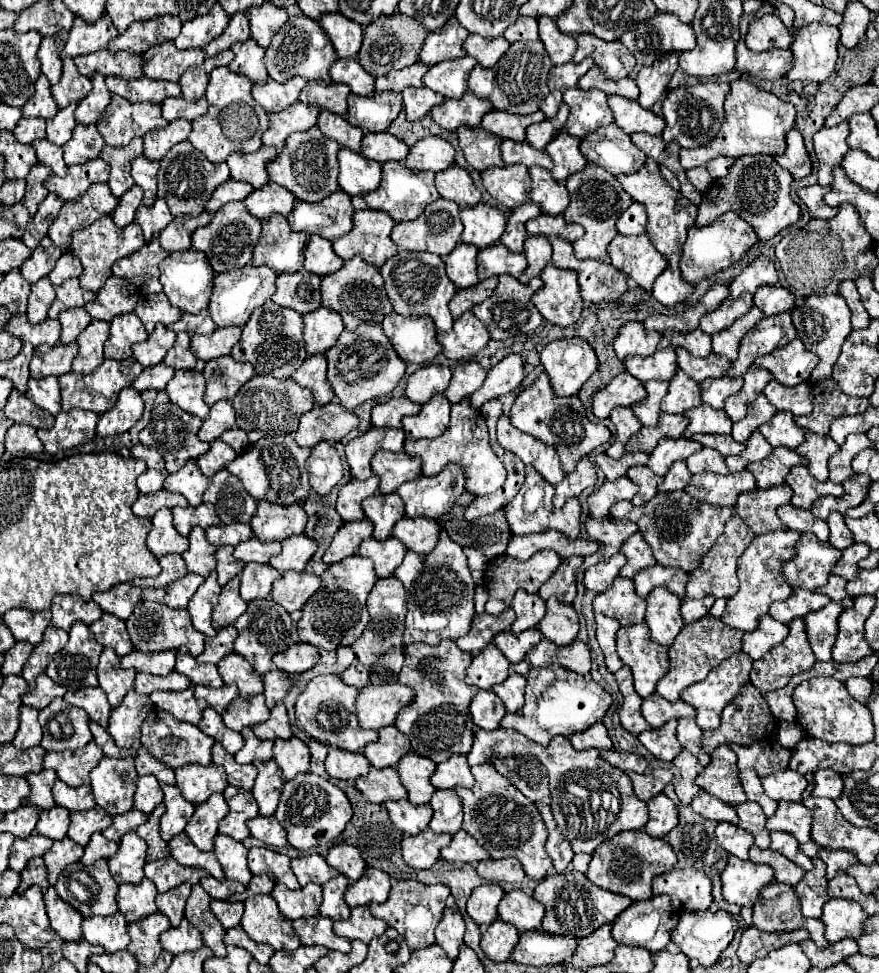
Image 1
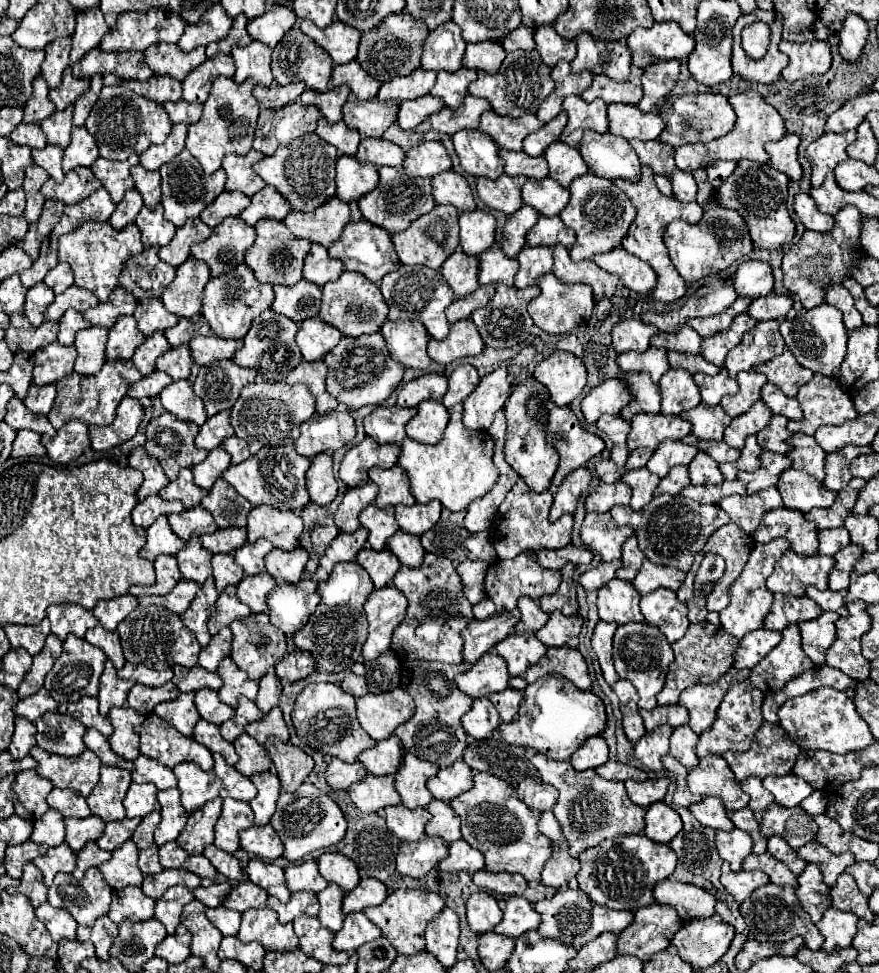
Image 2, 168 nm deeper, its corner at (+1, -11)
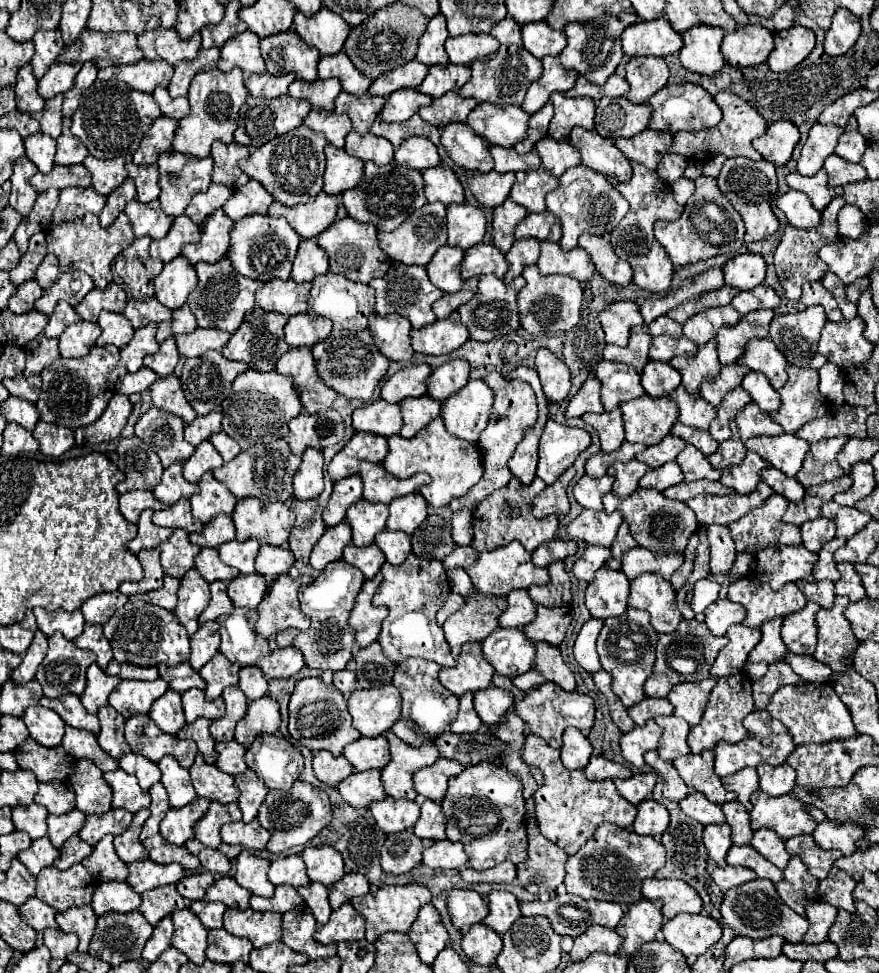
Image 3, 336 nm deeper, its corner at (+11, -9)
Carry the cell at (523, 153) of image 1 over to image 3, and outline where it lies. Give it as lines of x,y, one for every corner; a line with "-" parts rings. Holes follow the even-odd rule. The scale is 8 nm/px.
490,147
492,159
494,161
494,170
498,173
526,171
540,167
540,157
536,151
528,153
528,155
518,155
514,149
504,149
504,147

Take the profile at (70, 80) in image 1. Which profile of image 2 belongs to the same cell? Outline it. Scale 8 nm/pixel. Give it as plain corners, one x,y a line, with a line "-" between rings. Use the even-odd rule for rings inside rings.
70,69
64,71
62,83
56,89
50,89
50,99
56,105
56,109
64,109
68,105
72,105
86,89
90,87
90,79
86,77
72,77

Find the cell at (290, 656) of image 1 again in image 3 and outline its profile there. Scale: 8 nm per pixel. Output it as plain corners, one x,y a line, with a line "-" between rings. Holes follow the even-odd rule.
286,647
272,651
266,659
258,661
258,667
264,671
266,677
286,679
296,675
304,667
304,655
298,647

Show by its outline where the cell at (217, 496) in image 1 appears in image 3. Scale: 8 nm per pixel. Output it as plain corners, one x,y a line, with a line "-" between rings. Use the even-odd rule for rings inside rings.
204,473
204,477
198,483
200,493
190,499
192,503
192,515
202,521
204,525
210,523
216,515
232,515
236,507
236,497
228,493
228,489
214,479
212,473

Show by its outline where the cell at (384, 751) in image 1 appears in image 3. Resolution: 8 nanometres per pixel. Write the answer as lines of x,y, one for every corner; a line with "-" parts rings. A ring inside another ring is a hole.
384,735
372,737
372,739
358,739
356,743
350,743
344,749
344,757
354,765
356,771
368,771
368,769
382,769
390,761
388,741

